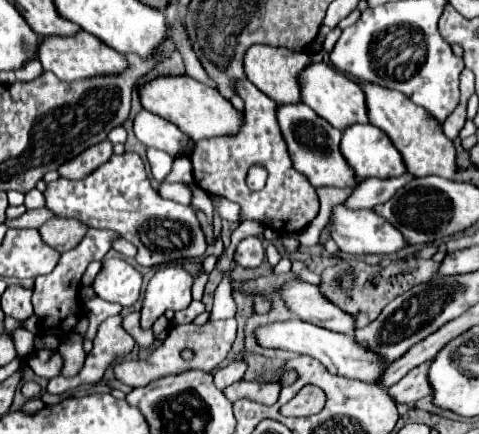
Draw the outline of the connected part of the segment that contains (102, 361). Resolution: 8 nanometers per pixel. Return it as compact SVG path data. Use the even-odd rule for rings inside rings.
M122 316L106 318L98 326L98 334L94 338L94 348L86 356L84 368L72 378L64 378L64 376L52 378L50 384L48 384L50 394L64 394L68 390L78 388L80 384L96 384L96 382L100 382L104 372L116 360L126 358L132 352L134 346L136 346L134 338L122 328Z

